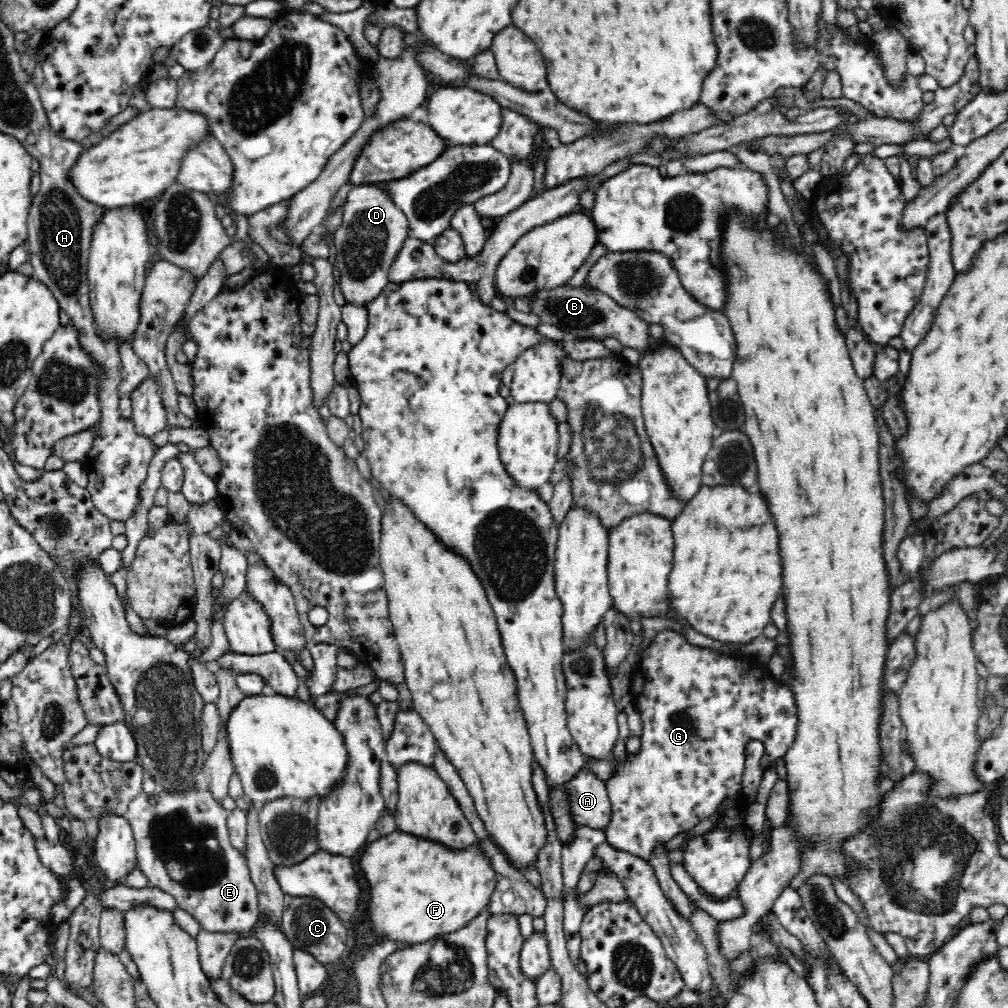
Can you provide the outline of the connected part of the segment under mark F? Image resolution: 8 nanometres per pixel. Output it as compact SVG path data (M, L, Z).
M396 830L384 838L378 838L366 848L360 860L360 868L366 874L372 894L368 914L374 926L384 936L406 940L406 946L424 943L428 939L433 941L438 935L464 928L472 918L487 909L497 888L497 870L478 838L466 848L449 848L438 839L428 839L416 833Z

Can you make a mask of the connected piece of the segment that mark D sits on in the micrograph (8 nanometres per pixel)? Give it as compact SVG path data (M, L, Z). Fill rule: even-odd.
M376 183L354 185L341 208L341 221L335 228L334 246L336 273L339 287L346 302L366 307L386 286L386 271L400 250L404 239L409 236L406 213L394 203L385 189Z

